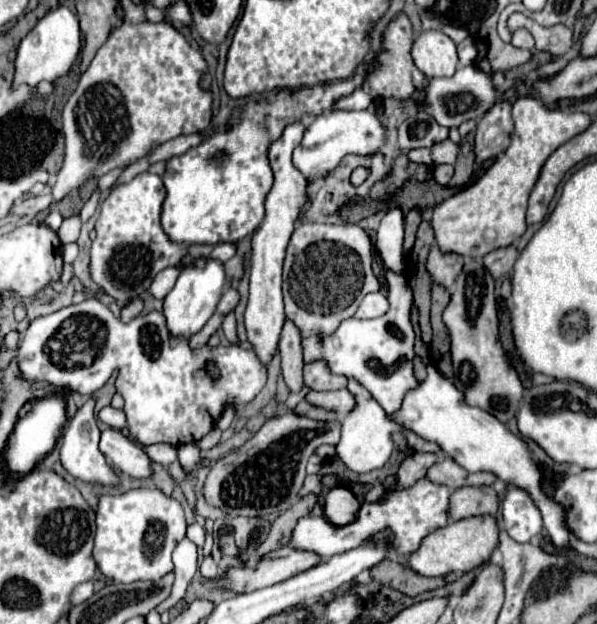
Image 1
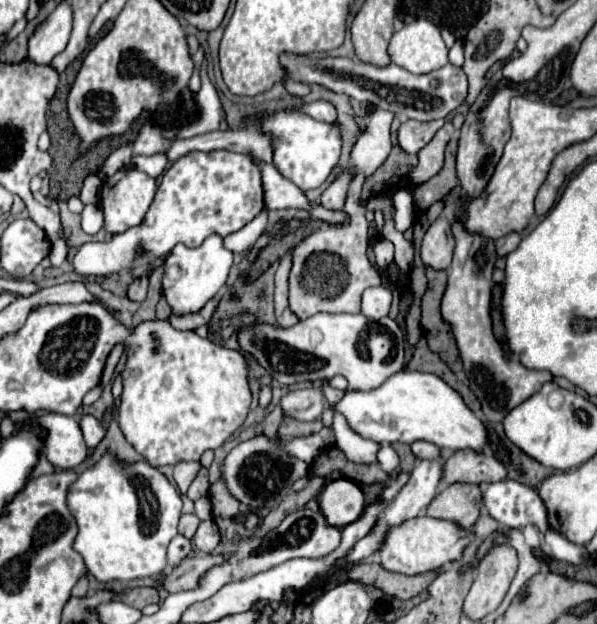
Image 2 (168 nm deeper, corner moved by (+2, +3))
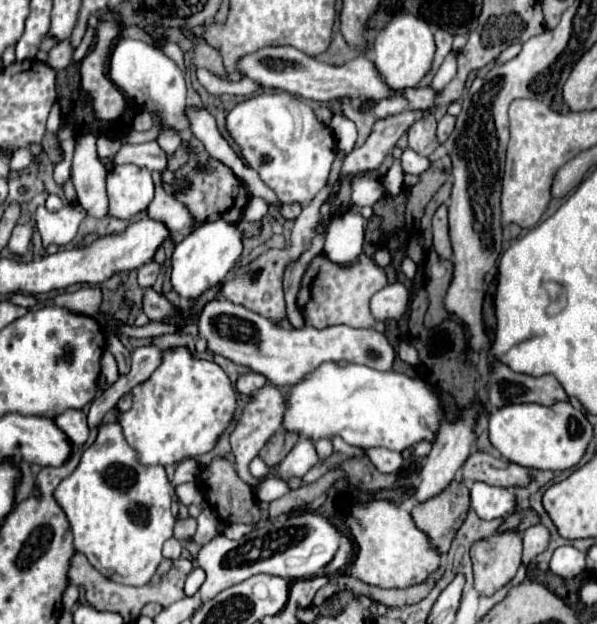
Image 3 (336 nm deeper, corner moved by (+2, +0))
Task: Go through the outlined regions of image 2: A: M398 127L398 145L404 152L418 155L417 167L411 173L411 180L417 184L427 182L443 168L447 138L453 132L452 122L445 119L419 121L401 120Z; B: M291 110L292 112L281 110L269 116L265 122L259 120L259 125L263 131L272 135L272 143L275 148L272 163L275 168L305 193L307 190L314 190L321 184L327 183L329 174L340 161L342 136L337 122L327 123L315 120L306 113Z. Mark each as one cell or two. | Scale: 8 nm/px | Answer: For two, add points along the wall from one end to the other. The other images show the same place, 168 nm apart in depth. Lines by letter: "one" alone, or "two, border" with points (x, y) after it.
A: two, border (446, 122), (431, 138), (418, 154)
B: one

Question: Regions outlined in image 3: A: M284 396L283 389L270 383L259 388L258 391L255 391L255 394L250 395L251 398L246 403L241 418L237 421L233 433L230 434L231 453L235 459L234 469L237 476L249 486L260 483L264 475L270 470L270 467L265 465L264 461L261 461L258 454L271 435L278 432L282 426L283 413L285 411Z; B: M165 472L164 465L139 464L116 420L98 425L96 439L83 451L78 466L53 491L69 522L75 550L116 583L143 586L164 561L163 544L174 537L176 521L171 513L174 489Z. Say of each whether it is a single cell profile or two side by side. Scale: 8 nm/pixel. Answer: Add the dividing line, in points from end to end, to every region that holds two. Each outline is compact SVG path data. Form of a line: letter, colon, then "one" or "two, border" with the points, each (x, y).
A: two, border (257, 457), (255, 456), (248, 464), (248, 471), (252, 476), (261, 480)
B: one

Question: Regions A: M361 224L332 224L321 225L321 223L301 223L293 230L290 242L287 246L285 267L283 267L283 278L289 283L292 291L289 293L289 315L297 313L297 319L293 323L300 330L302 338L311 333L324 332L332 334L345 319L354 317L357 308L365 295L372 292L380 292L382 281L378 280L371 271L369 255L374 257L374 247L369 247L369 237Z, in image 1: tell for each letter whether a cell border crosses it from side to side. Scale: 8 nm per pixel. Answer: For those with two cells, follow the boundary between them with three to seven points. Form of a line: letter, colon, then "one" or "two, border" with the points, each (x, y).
A: one

